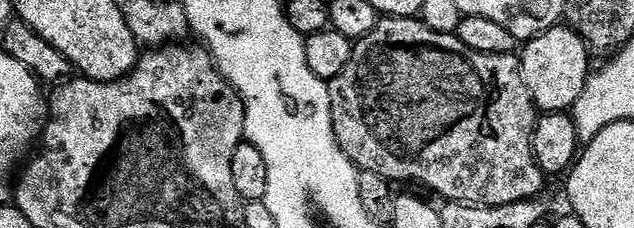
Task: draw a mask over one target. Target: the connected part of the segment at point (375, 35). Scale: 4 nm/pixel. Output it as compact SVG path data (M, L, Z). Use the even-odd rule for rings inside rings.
M388 17L382 18L376 23L373 29L361 39L356 40L353 43L353 52L351 57L347 61L347 65L343 69L343 73L339 73L329 83L329 100L331 101L331 109L333 110L333 132L337 138L337 143L343 149L343 153L352 162L353 166L360 169L361 171L370 171L376 175L382 175L387 181L394 181L393 179L402 179L405 183L422 183L429 191L434 191L437 195L442 195L442 200L451 203L467 203L470 207L502 207L503 205L511 205L512 203L523 203L526 201L533 201L538 198L537 195L545 187L547 182L547 176L545 172L540 171L537 168L537 162L533 156L533 127L537 123L539 118L539 112L537 106L533 103L531 93L527 89L527 85L523 81L521 76L521 60L516 54L512 55L484 55L483 53L475 53L471 49L467 49L463 45L463 41L459 41L456 34L444 35L438 31L432 31L429 26L421 22L420 18L415 19L391 19Z

